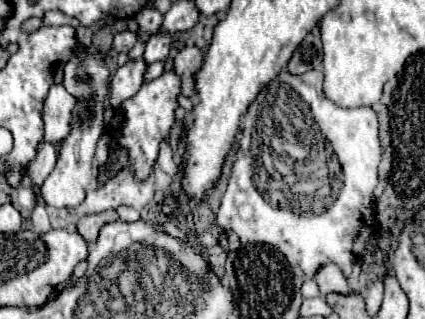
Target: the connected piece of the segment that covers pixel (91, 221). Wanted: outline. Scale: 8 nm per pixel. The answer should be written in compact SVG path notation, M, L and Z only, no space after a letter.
M115 210L111 212L99 212L99 214L91 214L91 216L83 216L79 222L77 222L77 232L85 238L85 242L95 242L97 240L97 234L101 230L103 224L107 222L115 222L119 216Z

